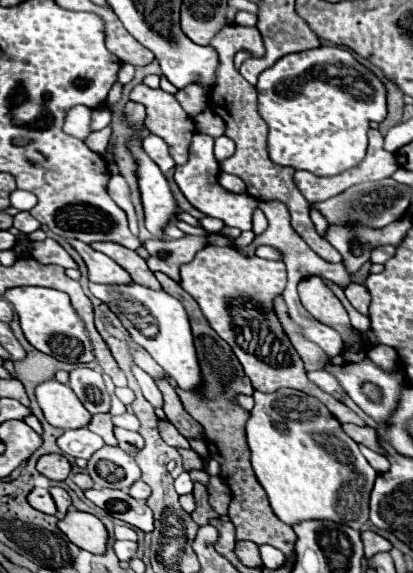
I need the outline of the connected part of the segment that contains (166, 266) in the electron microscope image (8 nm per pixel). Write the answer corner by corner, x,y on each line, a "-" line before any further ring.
183,237
183,239
149,239
143,245
149,251
149,269
161,271
179,283
179,267
189,263
197,251
205,247
205,237

